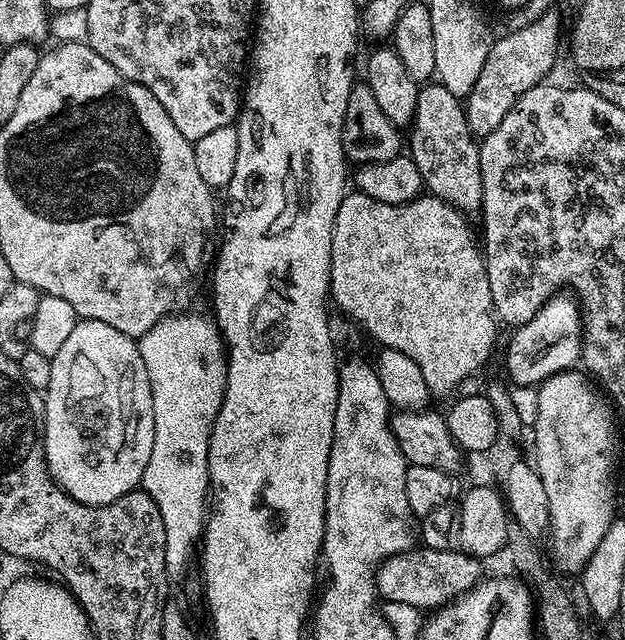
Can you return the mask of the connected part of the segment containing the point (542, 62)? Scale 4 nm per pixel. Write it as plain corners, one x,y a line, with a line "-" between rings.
556,10
541,14
531,24
524,28
513,27
504,37
497,39
492,45
490,54
486,54
486,63
482,65
482,74
478,74
478,82
474,82
474,90
463,101
466,122
472,135
477,138
488,136
502,122
511,107
518,102
520,96
526,94
531,87
541,83
544,76
556,64
556,55
560,52
560,16

